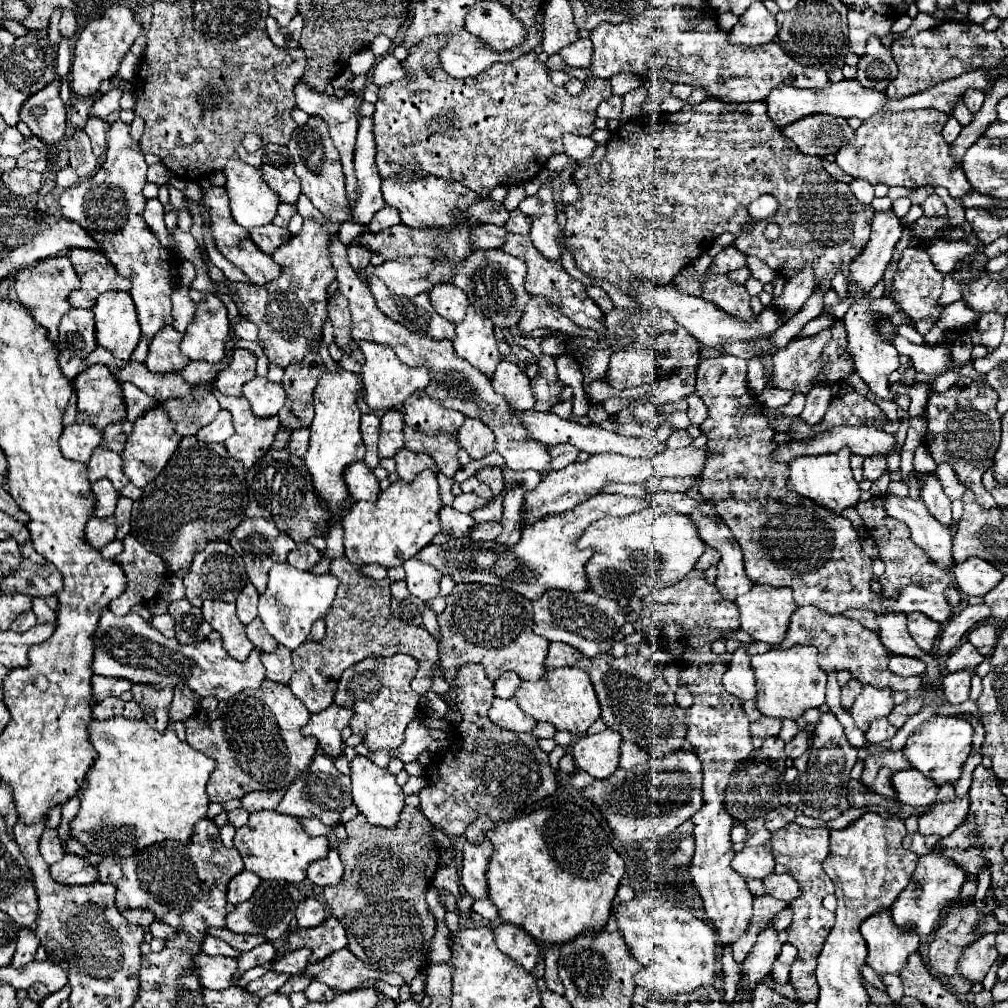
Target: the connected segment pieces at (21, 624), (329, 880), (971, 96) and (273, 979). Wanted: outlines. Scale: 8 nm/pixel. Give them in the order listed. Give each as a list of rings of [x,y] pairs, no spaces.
[[[28,610],[28,612],[22,612],[22,614],[12,622],[10,630],[14,630],[14,632],[26,632],[26,630],[30,630],[34,624],[36,624],[36,614],[32,614],[32,610]]]
[[[330,848],[326,858],[320,858],[316,862],[312,862],[312,866],[308,866],[308,880],[316,886],[338,884],[342,874],[344,874],[344,868],[342,868],[336,848]]]
[[[966,90],[964,92],[964,102],[968,106],[968,110],[974,114],[980,110],[982,102],[984,102],[984,92],[982,90]]]
[[[270,970],[270,972],[266,972],[262,978],[250,982],[246,988],[248,988],[252,994],[256,994],[258,998],[264,998],[264,996],[280,990],[286,980],[290,980],[290,974],[276,974],[274,970]]]

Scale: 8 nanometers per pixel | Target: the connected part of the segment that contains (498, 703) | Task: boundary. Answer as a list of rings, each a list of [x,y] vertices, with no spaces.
[[[494,698],[492,708],[488,712],[488,718],[504,728],[504,730],[514,730],[514,732],[532,732],[536,728],[536,720],[528,718],[516,704],[516,698],[504,700],[504,698]]]

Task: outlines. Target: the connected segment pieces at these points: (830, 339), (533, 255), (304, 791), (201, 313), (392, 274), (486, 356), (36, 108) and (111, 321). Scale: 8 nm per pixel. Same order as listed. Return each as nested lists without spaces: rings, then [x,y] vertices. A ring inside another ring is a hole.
[[[836,320],[836,324],[828,330],[822,330],[816,336],[808,336],[802,340],[796,340],[792,344],[788,344],[786,348],[782,348],[780,352],[776,352],[772,356],[772,384],[780,390],[792,390],[792,392],[804,392],[808,394],[812,382],[816,380],[820,368],[826,366],[826,378],[830,382],[838,382],[844,380],[850,372],[850,358],[846,358],[846,330],[842,320]]]
[[[508,234],[506,236],[506,242],[502,246],[504,252],[512,254],[512,256],[518,256],[520,260],[526,262],[528,266],[528,272],[526,272],[526,278],[524,278],[524,286],[530,294],[540,294],[544,298],[548,298],[550,304],[554,304],[562,314],[566,314],[576,326],[580,328],[590,328],[598,334],[604,334],[604,314],[602,310],[596,306],[596,302],[592,302],[584,290],[584,284],[576,278],[572,278],[566,268],[562,266],[562,262],[552,262],[548,258],[544,258],[534,246],[532,246],[532,240],[528,234]]]
[[[318,754],[312,764],[308,766],[308,770],[304,770],[304,774],[300,774],[300,778],[296,778],[292,782],[292,786],[288,788],[288,792],[284,794],[282,802],[278,804],[278,812],[280,814],[290,814],[290,816],[304,816],[304,818],[318,818],[320,822],[324,822],[326,826],[336,826],[340,822],[340,814],[346,806],[352,804],[352,794],[350,794],[350,776],[344,776],[342,772],[336,770],[334,762],[324,756]]]
[[[190,288],[190,298],[196,302],[198,312],[180,342],[180,350],[190,360],[216,364],[224,358],[224,338],[228,334],[226,306],[214,294],[194,288]]]
[[[414,256],[414,258],[398,258],[398,260],[386,260],[380,266],[368,266],[364,270],[358,270],[360,278],[380,278],[388,290],[392,290],[396,296],[416,296],[424,290],[430,290],[432,284],[426,280],[426,272],[432,270],[432,260],[426,256]]]
[[[468,306],[464,322],[456,324],[454,350],[462,360],[468,360],[488,378],[494,374],[496,364],[502,360],[496,348],[492,322],[478,314],[474,306]]]
[[[52,80],[46,88],[30,96],[20,108],[20,120],[38,136],[42,142],[54,144],[64,136],[66,108],[60,100],[60,82]]]
[[[108,290],[108,294],[100,294],[96,300],[94,314],[98,346],[110,350],[120,368],[126,366],[140,340],[132,296],[128,292]]]

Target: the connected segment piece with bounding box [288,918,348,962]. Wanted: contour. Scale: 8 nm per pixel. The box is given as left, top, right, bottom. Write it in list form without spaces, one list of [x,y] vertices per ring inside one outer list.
[[[326,918],[326,920],[324,920],[320,926],[316,926],[316,928],[290,932],[288,940],[290,940],[290,948],[292,948],[292,950],[302,948],[302,946],[308,946],[308,948],[312,950],[310,962],[322,960],[322,958],[326,958],[328,954],[346,948],[346,942],[348,942],[348,940],[346,940],[344,926],[342,926],[336,918]]]

